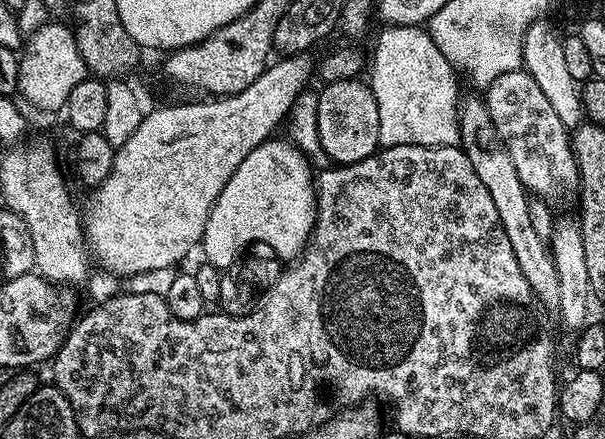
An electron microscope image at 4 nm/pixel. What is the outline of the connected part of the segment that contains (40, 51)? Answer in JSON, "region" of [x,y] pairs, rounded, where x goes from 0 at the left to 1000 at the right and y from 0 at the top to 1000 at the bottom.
{"region":[[[83,46],[45,84],[38,103],[30,144],[28,212],[63,251],[98,257],[121,198],[147,173],[147,155],[126,105],[121,66],[111,52]]]}

